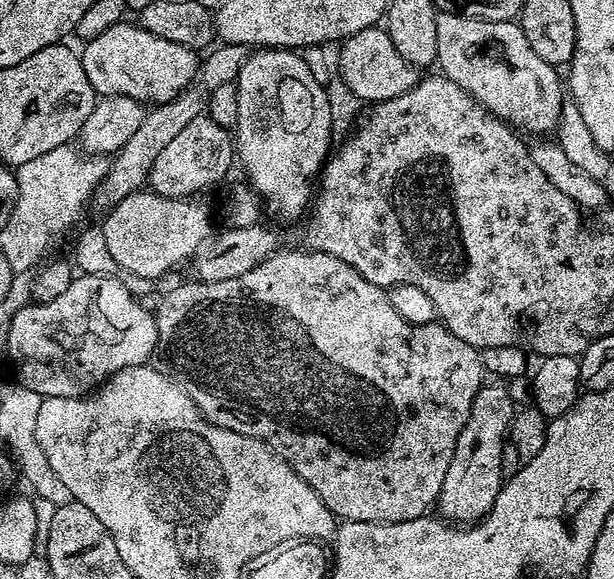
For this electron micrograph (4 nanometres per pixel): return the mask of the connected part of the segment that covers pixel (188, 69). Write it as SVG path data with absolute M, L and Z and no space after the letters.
M117 22L99 31L79 57L94 95L127 96L142 104L160 104L178 98L193 85L199 73L199 58L194 51L129 22Z

